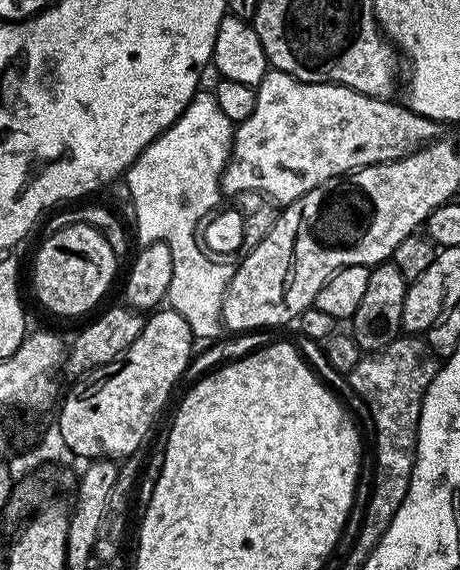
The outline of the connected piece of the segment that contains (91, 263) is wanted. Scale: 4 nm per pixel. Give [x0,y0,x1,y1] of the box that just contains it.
[33,225,119,317]

